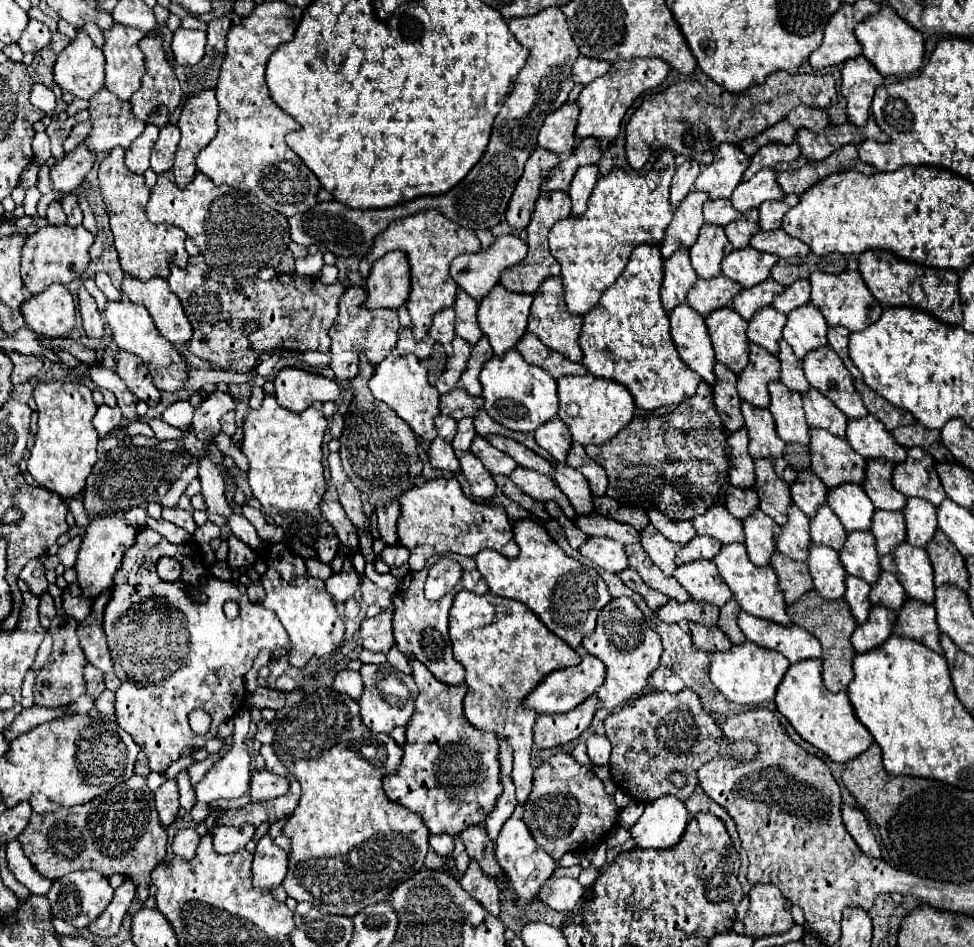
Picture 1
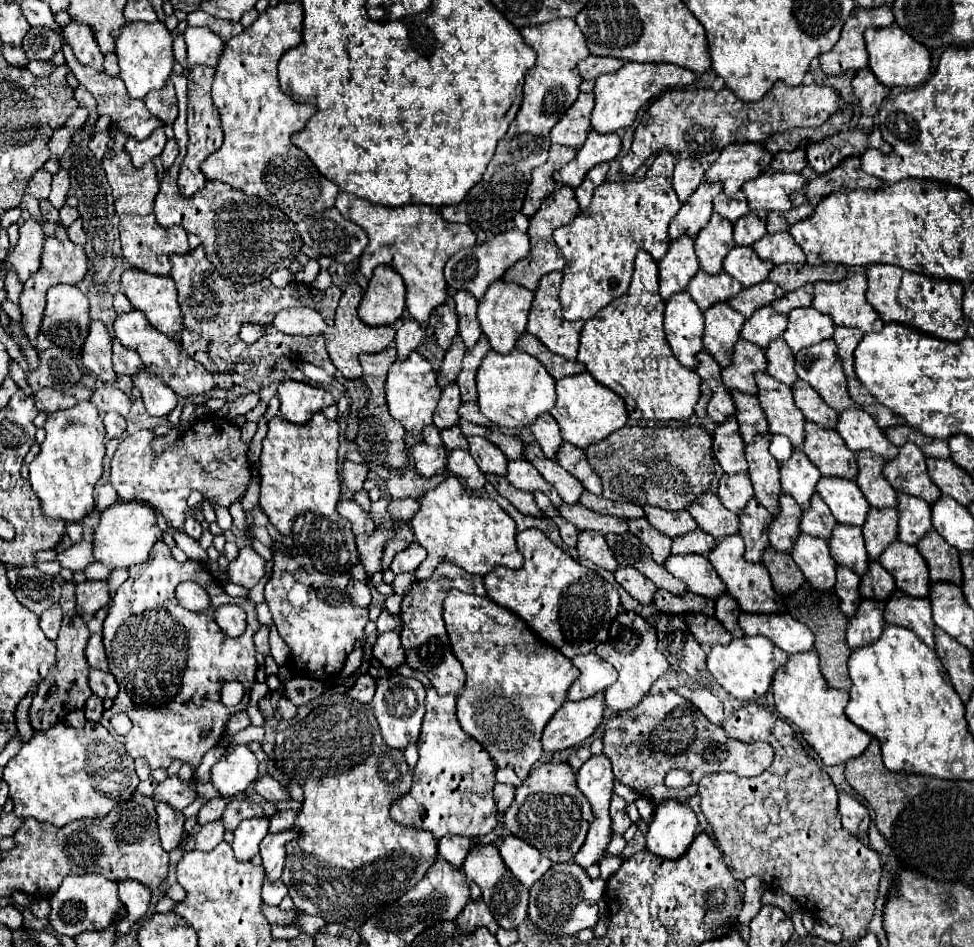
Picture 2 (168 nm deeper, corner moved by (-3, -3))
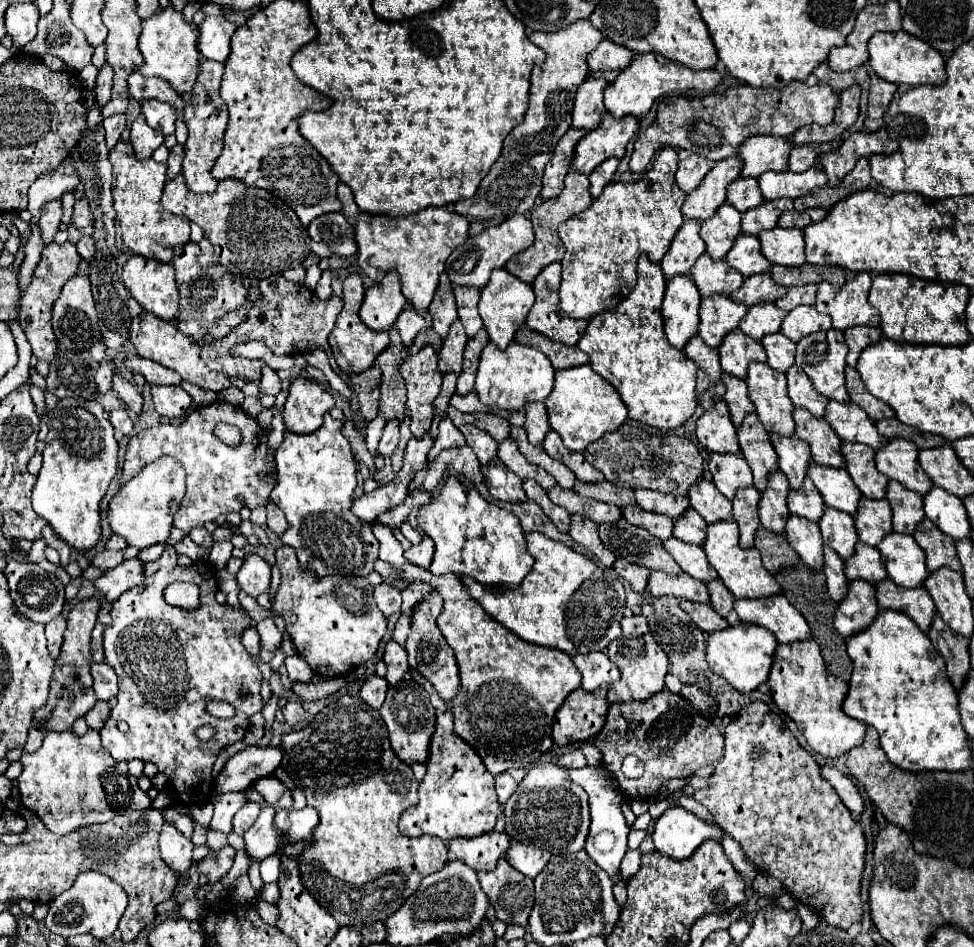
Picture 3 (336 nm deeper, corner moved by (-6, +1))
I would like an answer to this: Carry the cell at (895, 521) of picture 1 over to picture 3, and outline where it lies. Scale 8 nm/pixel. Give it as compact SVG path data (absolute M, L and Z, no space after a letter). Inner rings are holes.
M860 499L854 517L858 537L862 543L876 547L892 531L892 509L886 499Z

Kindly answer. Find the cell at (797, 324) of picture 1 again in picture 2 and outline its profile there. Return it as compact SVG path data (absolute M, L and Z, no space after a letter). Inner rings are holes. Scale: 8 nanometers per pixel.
M813 307L793 309L789 313L789 323L783 333L783 339L793 349L793 353L797 353L805 347L833 337L833 329L835 325L831 323L831 317L819 313Z

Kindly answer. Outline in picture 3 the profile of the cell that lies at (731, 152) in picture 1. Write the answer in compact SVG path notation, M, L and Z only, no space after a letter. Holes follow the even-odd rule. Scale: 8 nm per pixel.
M748 137L738 147L738 157L742 159L740 177L758 179L766 171L786 171L790 149L784 137Z

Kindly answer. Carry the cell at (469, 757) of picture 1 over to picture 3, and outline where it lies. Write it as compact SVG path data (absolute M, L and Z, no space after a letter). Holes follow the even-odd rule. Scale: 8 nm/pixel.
M436 711L436 731L430 739L430 755L426 775L418 787L418 805L406 809L400 817L400 833L408 837L436 835L442 841L454 837L476 837L494 831L500 815L500 803L494 791L494 775L486 773L486 765L474 749L454 735L452 713Z

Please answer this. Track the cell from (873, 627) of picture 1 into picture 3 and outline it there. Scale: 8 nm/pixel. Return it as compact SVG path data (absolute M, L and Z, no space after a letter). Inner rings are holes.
M852 581L846 601L840 601L834 625L842 637L852 637L868 629L878 617L878 601L874 585L866 581Z

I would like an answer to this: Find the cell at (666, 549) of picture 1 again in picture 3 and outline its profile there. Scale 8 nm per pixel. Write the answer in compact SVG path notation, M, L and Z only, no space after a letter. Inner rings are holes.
M638 505L634 507L624 507L622 515L626 521L630 521L632 525L638 525L646 531L650 531L654 537L658 537L660 541L666 541L672 537L672 529L674 529L674 521L670 517L662 517L658 513L648 513L644 509L640 509Z

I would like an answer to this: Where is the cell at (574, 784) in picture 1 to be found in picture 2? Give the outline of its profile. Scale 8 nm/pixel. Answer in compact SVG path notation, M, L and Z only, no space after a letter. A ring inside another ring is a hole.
M543 763L537 769L533 769L529 777L517 787L515 801L511 803L509 809L501 813L501 823L509 835L515 835L527 841L529 845L539 849L545 857L549 857L553 863L567 863L581 849L587 829L593 823L593 813L591 813L589 801L583 797L583 793L575 785L573 769L567 763Z

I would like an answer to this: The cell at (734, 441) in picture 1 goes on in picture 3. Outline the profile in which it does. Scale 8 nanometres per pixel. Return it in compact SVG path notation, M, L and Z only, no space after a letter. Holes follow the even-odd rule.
M716 399L714 409L706 411L698 421L696 421L696 435L700 445L714 453L730 453L730 455L740 455L740 445L736 437L736 427L730 421L730 411L724 403L724 399Z

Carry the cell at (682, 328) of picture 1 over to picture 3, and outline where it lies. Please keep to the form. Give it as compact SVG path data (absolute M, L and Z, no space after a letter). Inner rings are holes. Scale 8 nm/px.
M678 275L670 279L662 301L664 333L670 345L682 351L686 343L696 335L700 325L698 311L700 295L694 281L690 281L690 275Z

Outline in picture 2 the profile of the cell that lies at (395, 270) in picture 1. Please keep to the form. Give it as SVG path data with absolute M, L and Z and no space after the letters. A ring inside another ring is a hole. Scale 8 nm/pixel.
M387 265L373 271L369 287L359 305L359 319L371 327L393 325L405 309L405 283Z

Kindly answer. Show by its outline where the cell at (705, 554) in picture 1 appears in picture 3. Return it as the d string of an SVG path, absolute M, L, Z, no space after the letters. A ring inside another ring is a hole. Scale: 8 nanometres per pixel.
M690 507L688 513L684 513L674 523L674 537L678 537L684 543L704 545L706 543L706 529L708 529L708 523Z

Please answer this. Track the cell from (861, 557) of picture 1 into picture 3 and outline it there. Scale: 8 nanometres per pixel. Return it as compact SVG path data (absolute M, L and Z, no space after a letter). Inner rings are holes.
M826 509L822 515L822 523L818 523L822 529L824 545L834 549L842 559L848 559L854 555L854 547L858 543L858 533L854 525L854 517L836 509Z

